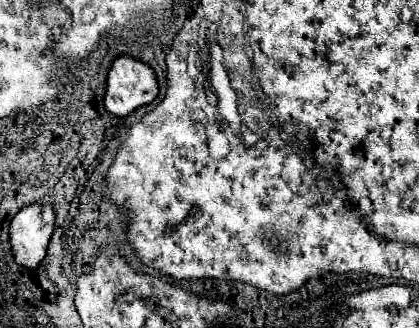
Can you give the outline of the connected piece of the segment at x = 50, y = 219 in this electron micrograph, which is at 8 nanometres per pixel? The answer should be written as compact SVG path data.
M32 203L18 211L10 223L10 243L18 265L36 269L46 255L54 233L56 213L50 203Z

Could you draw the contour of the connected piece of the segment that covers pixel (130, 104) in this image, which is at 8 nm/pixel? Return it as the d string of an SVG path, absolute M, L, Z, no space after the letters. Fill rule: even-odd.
M118 57L108 71L108 87L104 105L116 117L126 117L158 95L154 71L132 57Z

